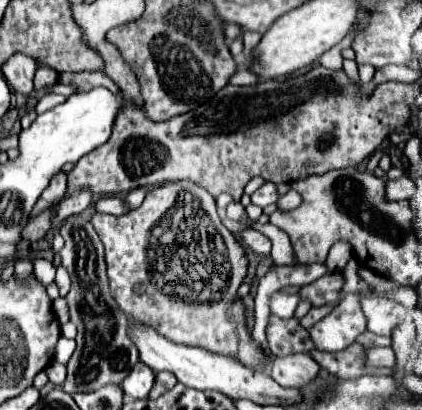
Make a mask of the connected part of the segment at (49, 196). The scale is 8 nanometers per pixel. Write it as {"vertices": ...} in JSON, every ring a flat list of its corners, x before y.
{"vertices":[[60,172,60,174,56,174,56,178,52,178,50,186,44,190,44,194,40,196,40,200,36,202,34,212,32,212,32,218,34,218,36,214,40,214,44,208,56,204,56,202,64,196,64,192,66,192,66,178,68,178,66,172]]}

